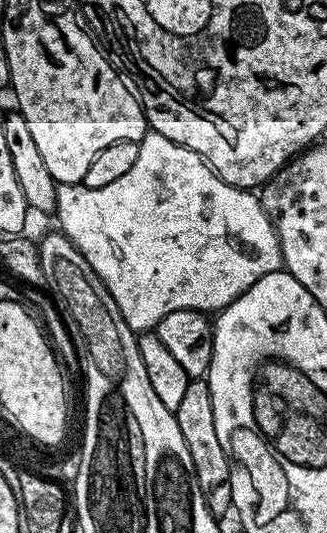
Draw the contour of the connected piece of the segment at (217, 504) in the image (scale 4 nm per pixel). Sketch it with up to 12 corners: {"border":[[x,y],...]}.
{"border":[[204,378],[174,413],[194,472],[217,516],[232,510],[230,463]]}

